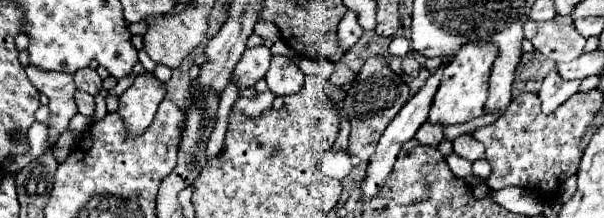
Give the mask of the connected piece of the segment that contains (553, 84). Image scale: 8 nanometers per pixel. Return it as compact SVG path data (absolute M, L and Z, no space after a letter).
M551 70L545 76L543 86L539 90L543 112L551 114L559 104L563 104L569 96L573 96L579 90L579 84L579 80L563 80L555 70Z

